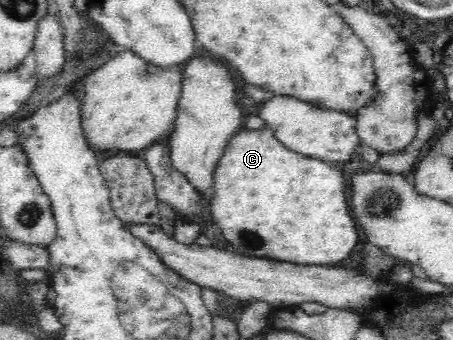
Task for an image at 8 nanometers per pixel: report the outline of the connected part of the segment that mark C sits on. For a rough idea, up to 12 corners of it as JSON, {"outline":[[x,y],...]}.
{"outline":[[236,133],[210,215],[238,253],[316,266],[358,244],[342,172]]}

